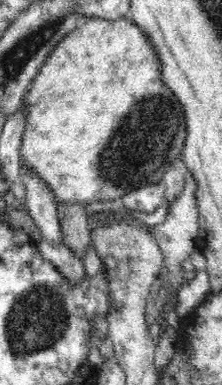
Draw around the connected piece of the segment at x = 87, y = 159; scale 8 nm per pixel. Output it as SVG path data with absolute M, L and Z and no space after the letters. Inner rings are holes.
M128 16L114 21L100 18L80 20L74 31L68 36L62 37L62 41L59 41L58 45L54 45L44 67L34 77L32 86L24 95L22 105L28 116L26 131L22 135L22 147L20 147L22 166L28 166L30 170L34 170L50 186L56 202L60 204L89 204L93 201L113 200L123 197L136 188L158 183L162 181L172 162L180 156L184 143L186 143L186 116L184 116L182 103L162 80L162 62L158 60L158 52L150 42L150 38Z

